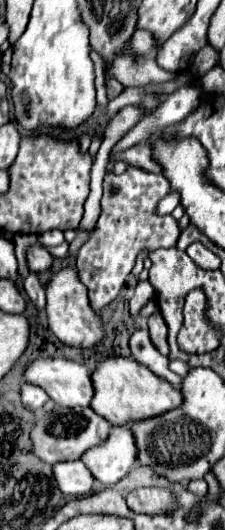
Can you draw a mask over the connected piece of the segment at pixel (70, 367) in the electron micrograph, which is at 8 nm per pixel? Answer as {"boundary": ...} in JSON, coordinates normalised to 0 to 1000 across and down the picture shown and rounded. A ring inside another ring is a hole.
{"boundary":[[[204,674],[133,685],[107,711],[178,726],[276,768],[391,768],[418,749],[409,696],[364,685]]]}

